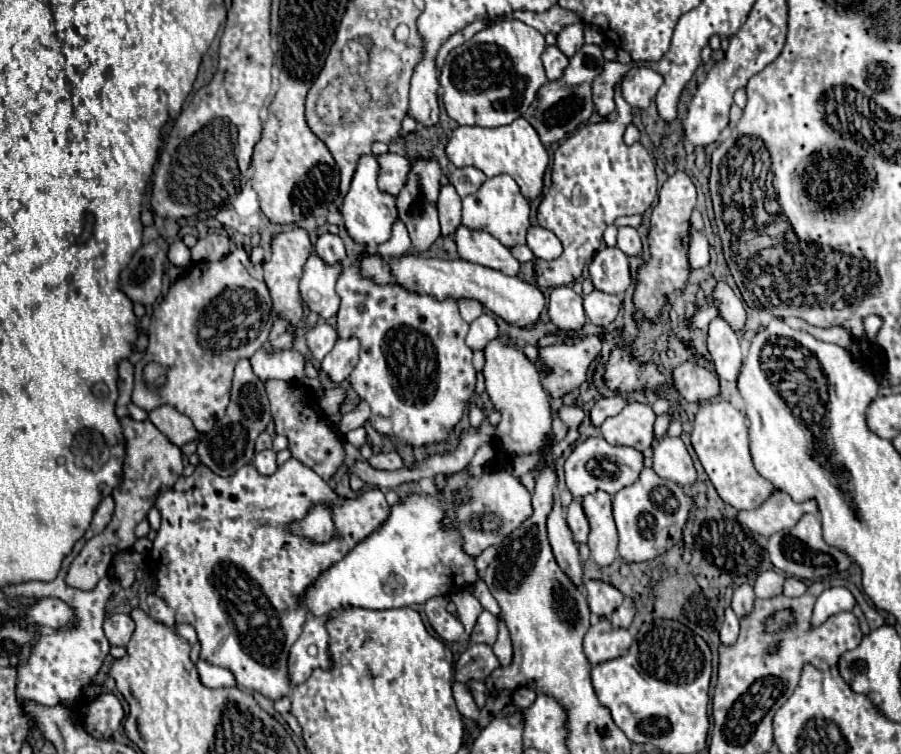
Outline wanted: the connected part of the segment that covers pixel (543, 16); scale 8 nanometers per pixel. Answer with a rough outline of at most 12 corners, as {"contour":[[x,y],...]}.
{"contour":[[551,7],[545,13],[513,11],[505,19],[519,19],[541,35],[581,23],[575,11]]}

